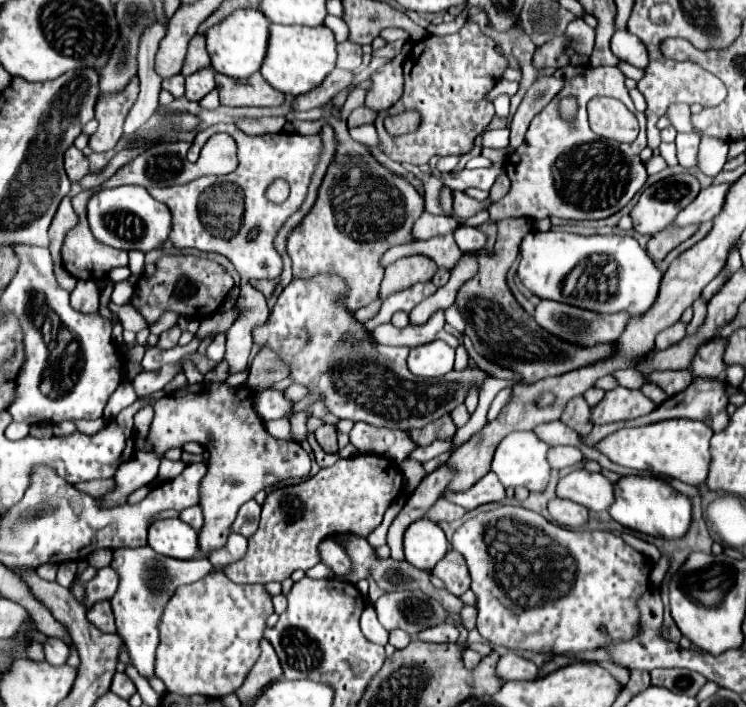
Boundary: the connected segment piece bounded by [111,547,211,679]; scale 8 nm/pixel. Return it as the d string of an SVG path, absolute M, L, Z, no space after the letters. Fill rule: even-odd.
M137 547L137 549L117 549L113 553L111 567L119 573L119 589L111 599L117 633L123 639L125 649L129 651L133 667L139 671L141 677L151 679L155 675L155 651L159 645L159 631L157 621L163 613L167 599L175 593L179 585L195 583L211 573L211 563L205 557L195 557L189 561L179 561L173 557L165 557L155 553L151 547Z

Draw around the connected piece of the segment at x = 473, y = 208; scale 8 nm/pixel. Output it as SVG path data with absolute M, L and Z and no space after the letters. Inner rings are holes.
M455 191L455 197L453 197L455 215L459 215L459 217L463 217L463 219L469 219L469 217L477 215L479 211L489 211L491 205L493 205L491 199L477 201L477 199L469 197L467 193L461 193L461 191Z

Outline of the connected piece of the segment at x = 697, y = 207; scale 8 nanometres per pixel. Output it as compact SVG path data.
M725 183L709 185L707 189L701 189L697 199L693 203L689 203L683 211L679 211L679 215L673 219L671 225L685 227L685 225L691 225L691 223L711 221L721 211L727 189L729 189L729 185L725 185Z

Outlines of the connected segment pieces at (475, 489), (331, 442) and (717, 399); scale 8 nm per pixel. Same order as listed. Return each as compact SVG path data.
M489 471L483 479L479 479L473 487L465 489L465 491L447 491L445 497L451 503L457 503L461 507L475 509L483 503L491 503L491 501L501 501L505 497L505 489L499 483L497 475L493 475L493 471Z
M323 423L323 425L319 427L319 431L315 431L315 439L317 439L317 443L319 443L327 453L337 453L337 431L335 431L335 425Z
M695 377L691 381L691 385L677 393L675 397L669 397L665 403L661 403L655 411L651 411L649 415L643 415L643 417L637 417L637 419L629 419L629 421L615 421L615 423L605 423L605 425L595 425L591 435L587 439L581 439L583 443L587 445L593 445L597 441L601 441L603 437L623 429L623 427L639 427L639 425L651 425L651 423L657 423L657 421L665 421L665 419L697 419L697 421L703 421L705 425L709 425L715 433L725 429L727 423L729 423L729 415L727 415L727 403L729 403L729 397L727 397L727 379L725 377Z

